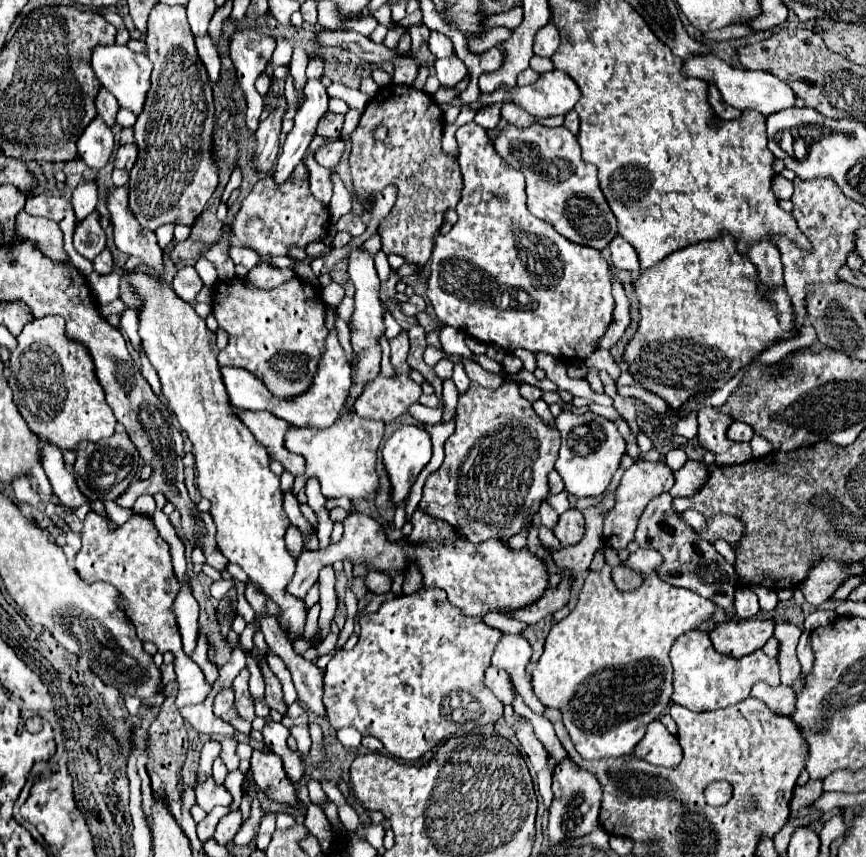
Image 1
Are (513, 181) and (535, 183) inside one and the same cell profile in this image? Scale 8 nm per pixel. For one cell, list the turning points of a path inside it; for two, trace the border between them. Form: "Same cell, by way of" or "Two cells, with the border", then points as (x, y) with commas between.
Two cells, with the border (494, 142), (496, 152), (512, 168), (524, 174), (528, 210), (540, 220), (545, 220), (548, 224), (551, 224), (570, 242), (585, 246)

